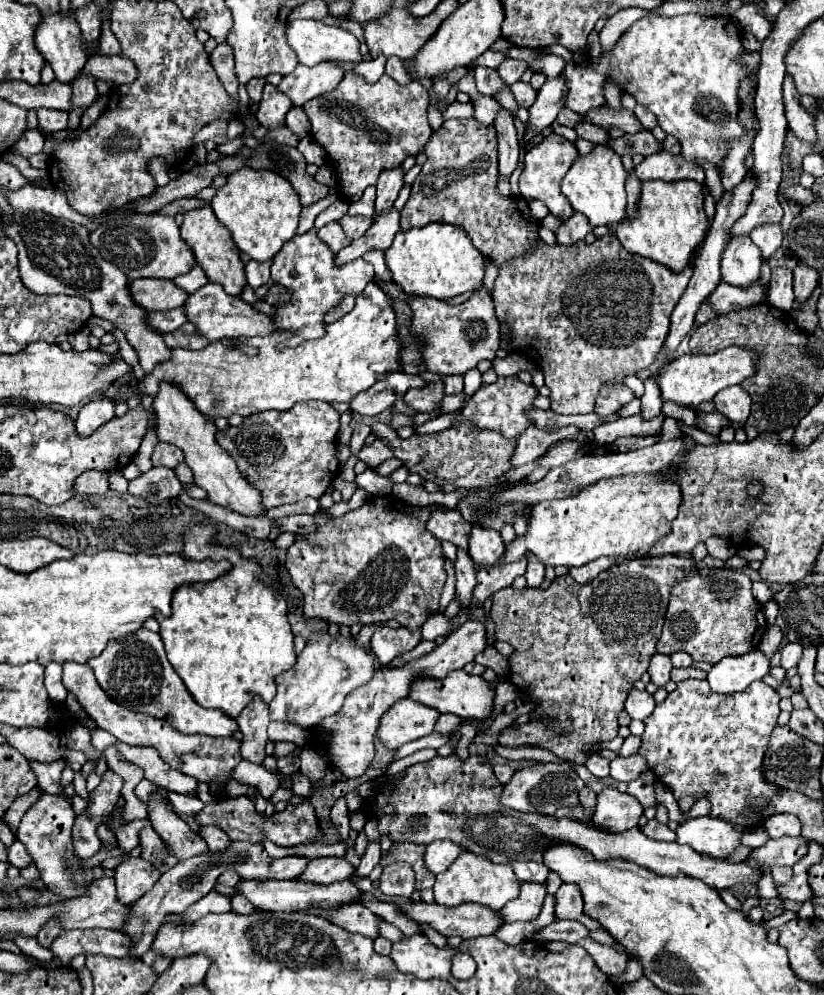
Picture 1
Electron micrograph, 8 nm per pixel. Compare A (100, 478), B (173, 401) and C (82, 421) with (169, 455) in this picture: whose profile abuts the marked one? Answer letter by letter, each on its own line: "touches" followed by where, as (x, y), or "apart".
A: apart
B: touches (176, 446)
C: apart

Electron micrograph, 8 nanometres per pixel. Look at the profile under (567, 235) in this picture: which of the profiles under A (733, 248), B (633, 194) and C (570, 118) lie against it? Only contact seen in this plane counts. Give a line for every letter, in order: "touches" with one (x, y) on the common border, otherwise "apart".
A: apart
B: apart
C: apart

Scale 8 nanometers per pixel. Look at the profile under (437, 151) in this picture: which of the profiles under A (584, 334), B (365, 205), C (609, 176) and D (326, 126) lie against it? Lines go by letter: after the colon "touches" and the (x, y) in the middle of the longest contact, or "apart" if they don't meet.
A: touches (522, 255)
B: apart
C: apart
D: touches (428, 141)

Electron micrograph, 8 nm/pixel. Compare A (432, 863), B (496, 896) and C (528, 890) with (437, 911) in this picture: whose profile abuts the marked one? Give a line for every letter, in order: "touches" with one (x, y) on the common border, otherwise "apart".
A: apart
B: touches (467, 902)
C: touches (500, 917)

